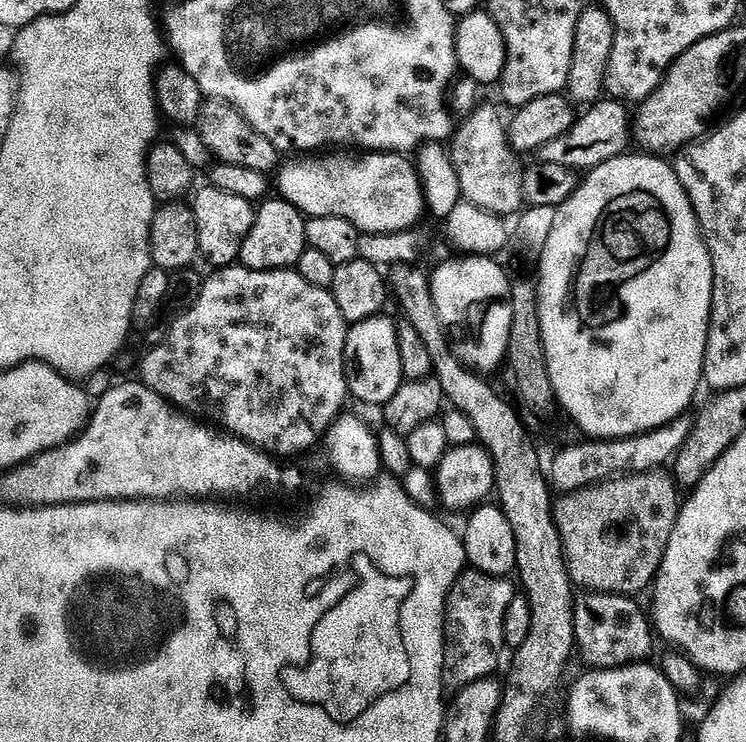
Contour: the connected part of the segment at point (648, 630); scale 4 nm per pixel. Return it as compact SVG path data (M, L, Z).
M588 592L575 597L572 622L574 644L584 655L592 670L615 668L649 659L652 652L652 628L644 612L627 596L613 596L603 592Z

